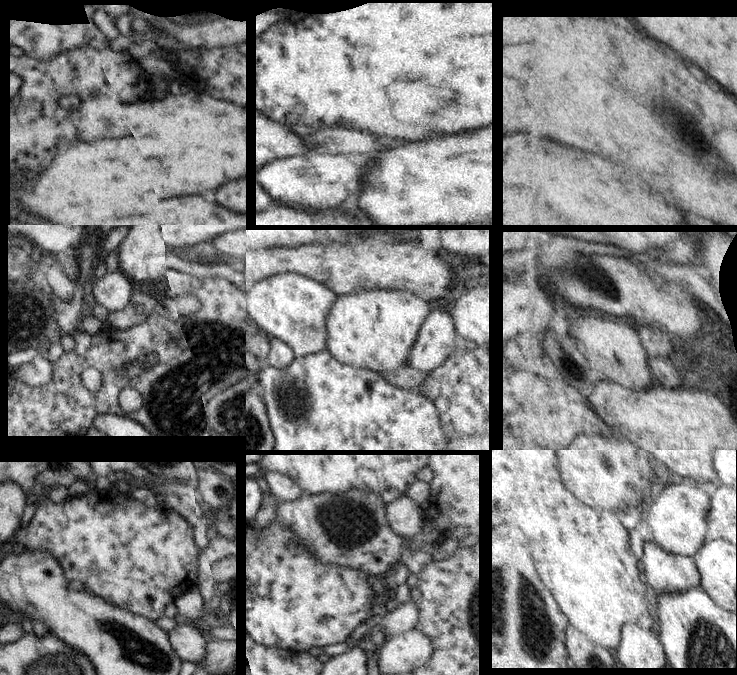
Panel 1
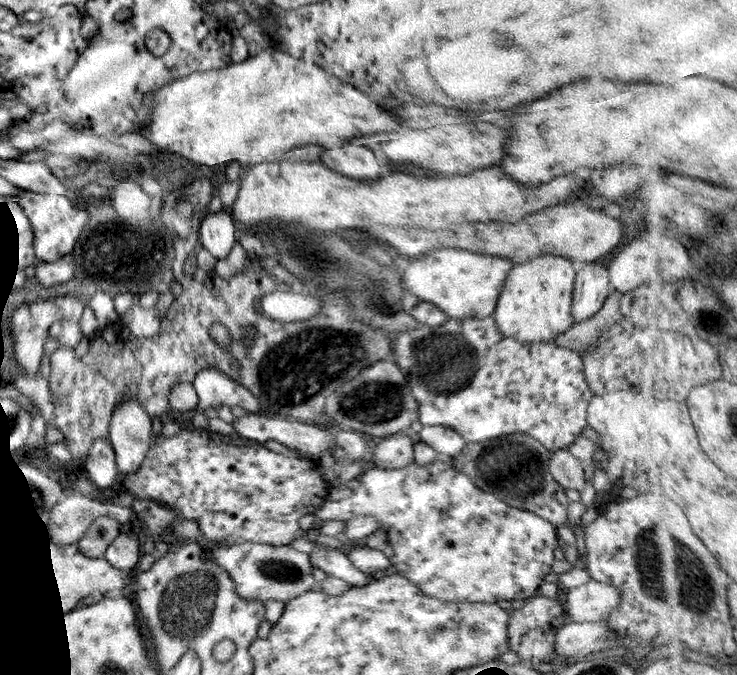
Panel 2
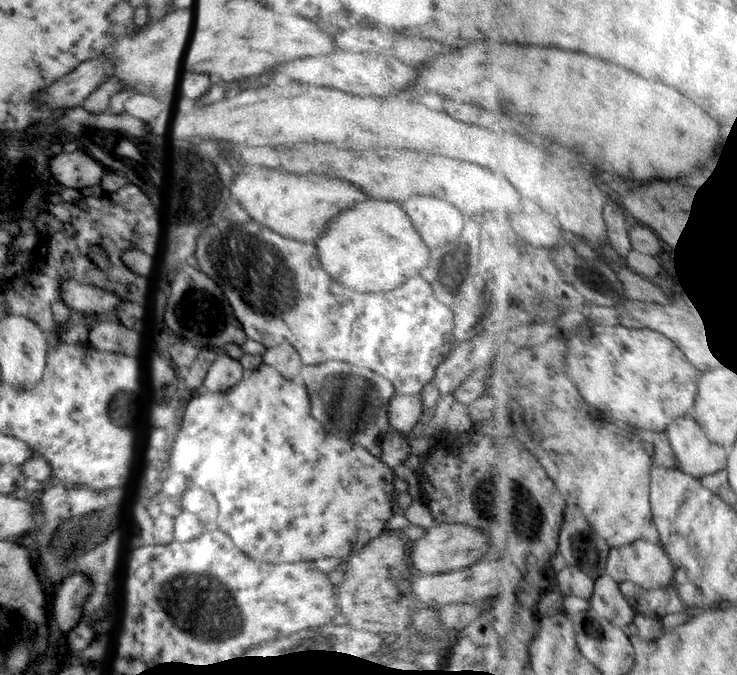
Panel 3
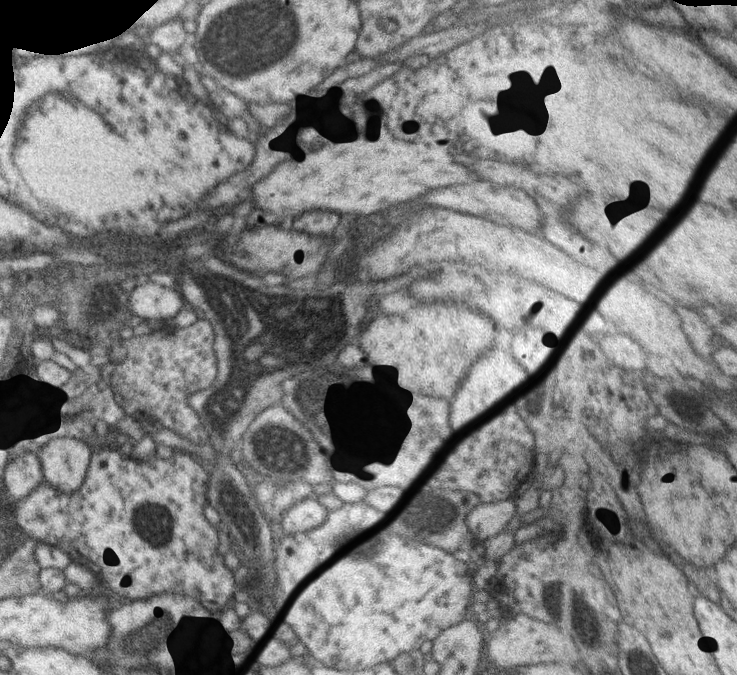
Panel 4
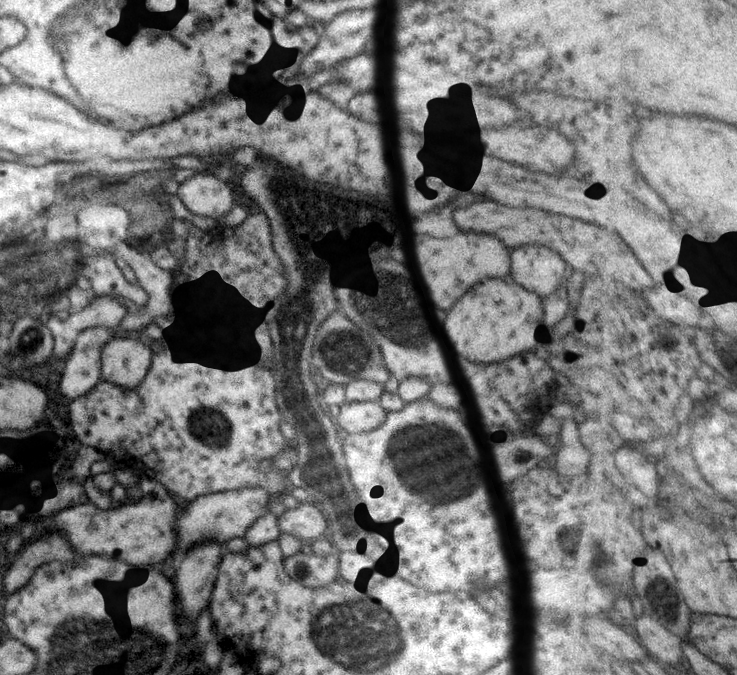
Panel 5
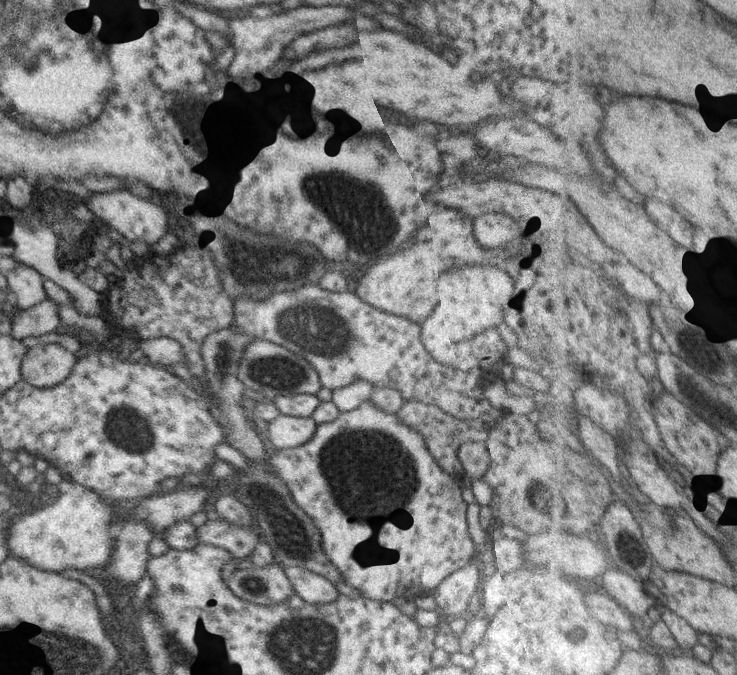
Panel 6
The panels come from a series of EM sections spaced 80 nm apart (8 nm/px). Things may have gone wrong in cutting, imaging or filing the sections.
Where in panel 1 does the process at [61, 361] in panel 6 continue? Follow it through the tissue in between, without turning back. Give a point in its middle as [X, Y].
[4, 508]

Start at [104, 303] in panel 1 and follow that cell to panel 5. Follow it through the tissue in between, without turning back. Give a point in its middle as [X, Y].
[203, 195]

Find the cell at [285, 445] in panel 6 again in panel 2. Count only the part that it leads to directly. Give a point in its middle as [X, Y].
[392, 453]

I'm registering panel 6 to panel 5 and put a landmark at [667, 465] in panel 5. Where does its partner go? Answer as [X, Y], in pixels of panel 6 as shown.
[621, 439]

